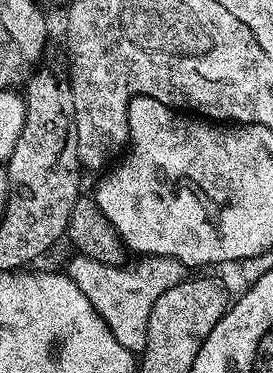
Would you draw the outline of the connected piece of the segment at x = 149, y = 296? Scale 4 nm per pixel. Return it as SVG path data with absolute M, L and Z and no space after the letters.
M80 254L74 257L67 268L68 276L73 279L75 286L79 286L79 290L83 290L83 294L87 294L91 306L105 320L105 325L109 327L119 346L134 354L144 352L151 310L155 302L159 302L159 294L187 279L185 265L174 256L164 254L138 259L134 268L95 262Z

